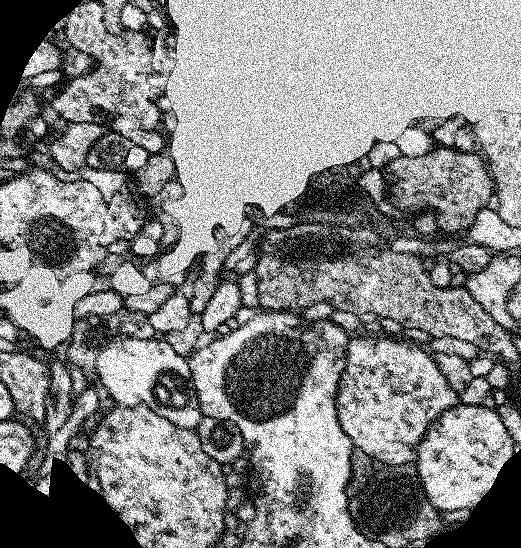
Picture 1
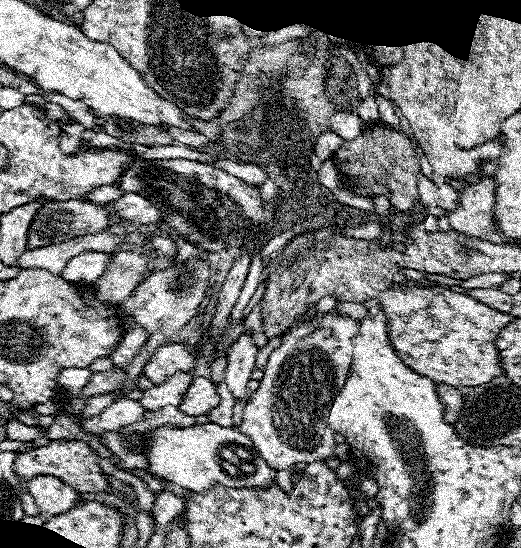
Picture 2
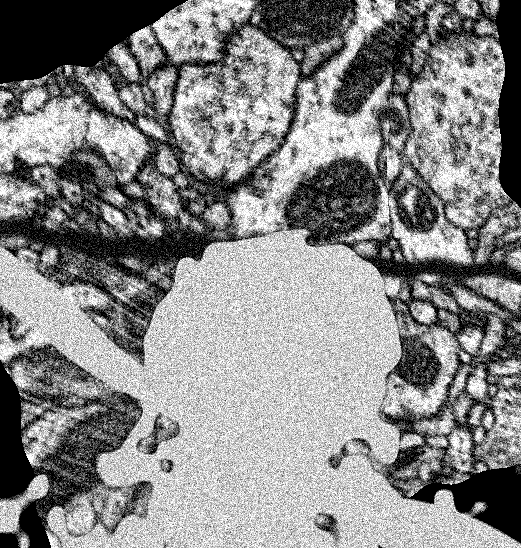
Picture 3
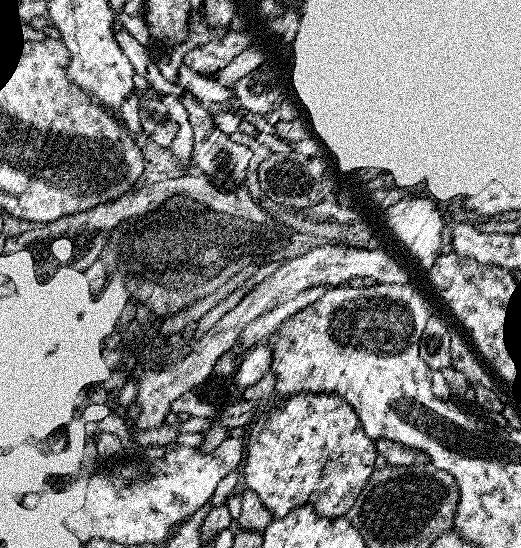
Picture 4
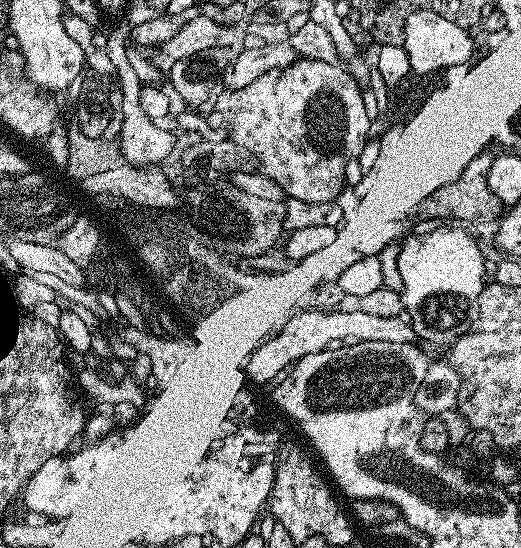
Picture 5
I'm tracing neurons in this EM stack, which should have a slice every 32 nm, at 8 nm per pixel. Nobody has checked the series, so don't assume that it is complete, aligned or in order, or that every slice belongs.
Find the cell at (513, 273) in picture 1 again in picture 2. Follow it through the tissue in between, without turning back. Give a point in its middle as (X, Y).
(474, 220)

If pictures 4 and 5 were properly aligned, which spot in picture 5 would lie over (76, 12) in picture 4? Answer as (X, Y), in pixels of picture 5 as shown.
(30, 14)

